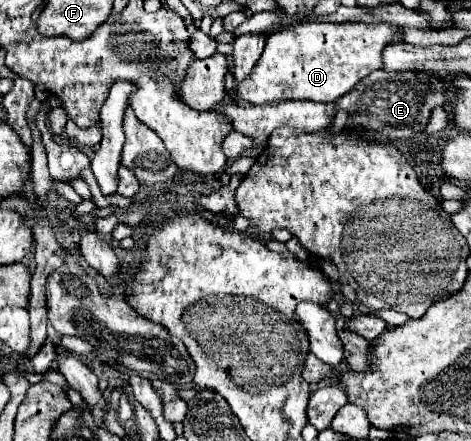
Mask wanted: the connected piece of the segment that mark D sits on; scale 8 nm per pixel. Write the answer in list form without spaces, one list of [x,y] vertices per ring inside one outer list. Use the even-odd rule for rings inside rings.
[[[302,22],[292,28],[272,32],[266,38],[266,48],[252,68],[250,76],[236,84],[236,96],[248,104],[278,104],[284,100],[312,100],[334,102],[356,82],[366,78],[372,70],[382,68],[382,48],[388,42],[400,42],[402,30],[390,24],[328,24],[328,22]]]

